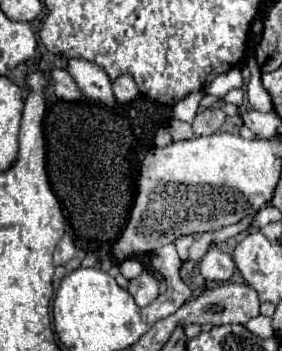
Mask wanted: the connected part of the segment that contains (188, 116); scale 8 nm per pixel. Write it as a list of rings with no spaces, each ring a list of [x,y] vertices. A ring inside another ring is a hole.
[[[203,90],[199,92],[191,92],[189,96],[185,96],[181,102],[177,102],[173,106],[173,116],[183,120],[183,122],[193,122],[195,114],[197,114],[197,108],[199,108],[199,100],[205,96]]]

